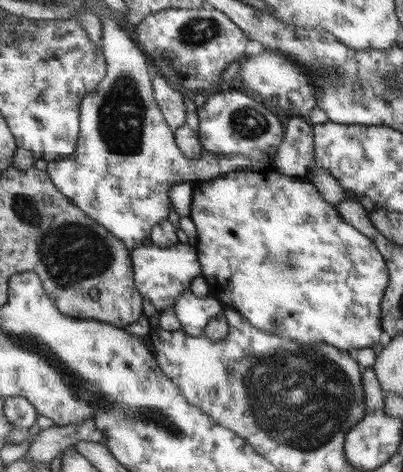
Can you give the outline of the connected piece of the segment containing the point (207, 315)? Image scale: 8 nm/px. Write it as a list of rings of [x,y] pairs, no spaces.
[[[187,289],[185,293],[179,295],[172,311],[182,330],[188,335],[202,336],[205,327],[209,326],[214,317],[222,314],[225,307],[221,300],[213,296],[194,295],[193,291]]]

